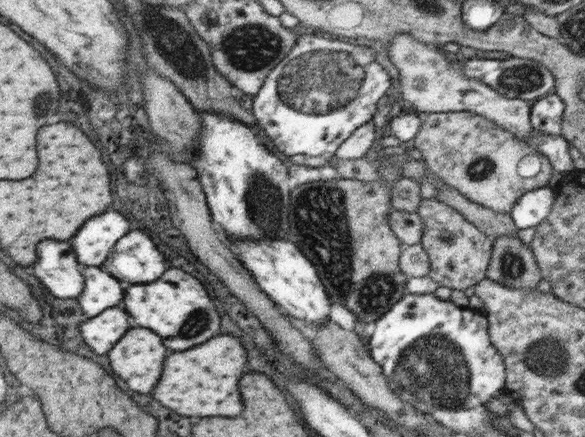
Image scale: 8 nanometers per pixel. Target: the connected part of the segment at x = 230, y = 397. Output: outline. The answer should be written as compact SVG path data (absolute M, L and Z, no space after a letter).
M217 336L211 344L171 354L171 360L167 360L167 376L163 376L163 388L155 392L155 398L183 416L239 416L245 410L239 394L239 378L245 366L247 350L243 344L233 336Z

